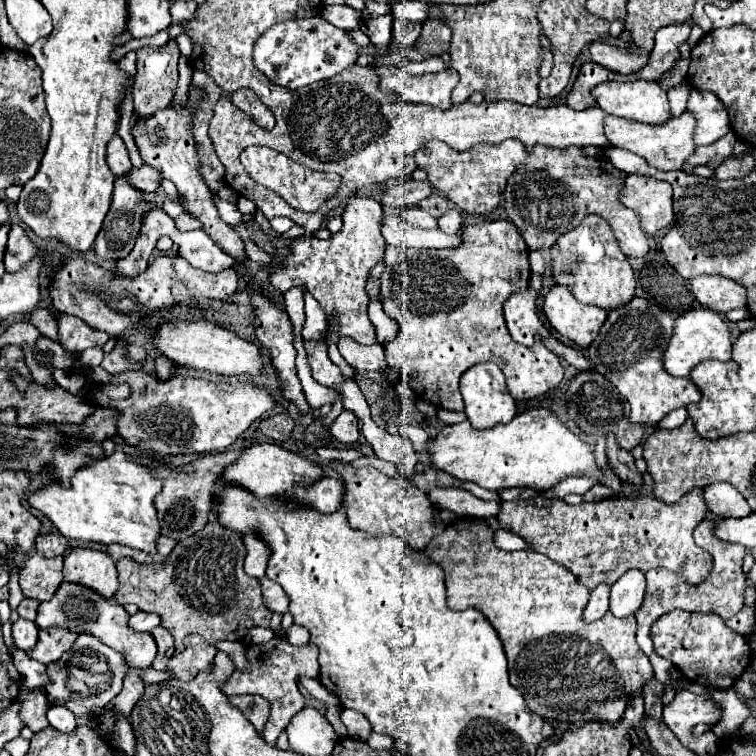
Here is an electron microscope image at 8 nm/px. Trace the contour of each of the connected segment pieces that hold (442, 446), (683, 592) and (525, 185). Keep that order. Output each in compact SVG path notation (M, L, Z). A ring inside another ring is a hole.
M529 408L517 414L511 422L485 430L475 430L469 420L445 426L433 440L427 442L425 452L431 456L431 464L437 470L495 492L503 492L513 486L549 490L569 476L601 478L593 448L577 434L569 432L547 408Z
M703 520L693 532L695 534L695 542L713 556L711 574L701 584L693 586L681 574L665 570L665 568L649 570L645 574L647 576L647 596L645 596L643 606L635 614L637 616L637 644L649 656L649 662L651 662L655 674L657 674L657 680L667 680L669 678L669 670L673 668L673 664L669 660L665 660L665 658L655 654L653 642L649 638L649 628L659 616L663 616L663 614L667 614L667 612L671 612L675 608L681 608L681 610L687 610L687 612L705 612L705 614L711 612L711 614L719 614L721 618L731 618L743 608L747 582L745 582L745 576L743 576L741 568L743 568L743 558L745 558L747 550L741 544L729 544L729 542L717 540L711 530L713 530L713 522L711 520Z
M531 146L527 154L529 158L509 178L503 200L509 220L517 226L529 250L551 248L561 234L577 228L583 216L597 214L609 222L625 256L641 258L647 254L649 238L641 230L639 216L617 202L627 174L617 170L607 156L585 156L581 146Z

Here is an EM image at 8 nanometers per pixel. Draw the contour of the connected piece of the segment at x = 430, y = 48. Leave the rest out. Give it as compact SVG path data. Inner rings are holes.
M425 20L417 42L413 46L401 48L401 56L405 60L425 60L429 56L439 56L449 50L449 42L451 30L443 20Z

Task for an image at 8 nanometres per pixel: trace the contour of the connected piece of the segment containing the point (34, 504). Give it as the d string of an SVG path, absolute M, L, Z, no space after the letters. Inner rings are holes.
M115 444L115 454L109 458L103 458L99 462L83 466L83 470L77 470L71 478L71 486L61 486L59 482L51 482L43 486L41 490L29 494L27 502L31 508L45 514L53 526L67 538L79 542L79 544L123 544L129 548L137 548L149 554L155 554L155 540L159 538L159 522L157 512L153 506L153 498L161 492L161 476L153 474L145 466L129 460L123 454L123 444Z

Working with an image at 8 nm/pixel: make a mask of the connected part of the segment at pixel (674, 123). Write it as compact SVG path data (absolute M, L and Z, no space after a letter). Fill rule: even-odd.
M685 112L679 118L669 120L665 124L657 124L657 126L625 120L625 118L617 118L617 116L605 116L605 136L607 136L609 146L623 148L623 150L629 150L629 152L645 158L647 164L657 170L681 170L685 160L695 152L693 130L695 130L695 120L689 112Z

